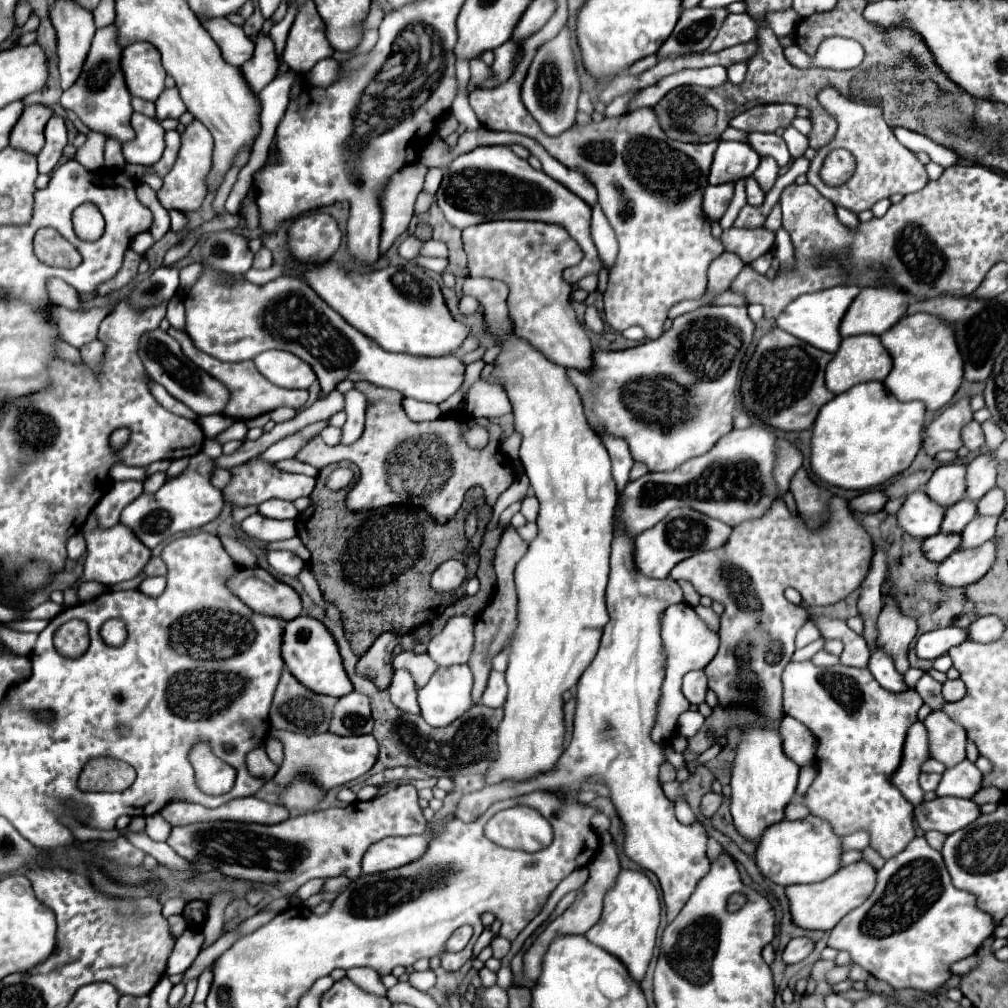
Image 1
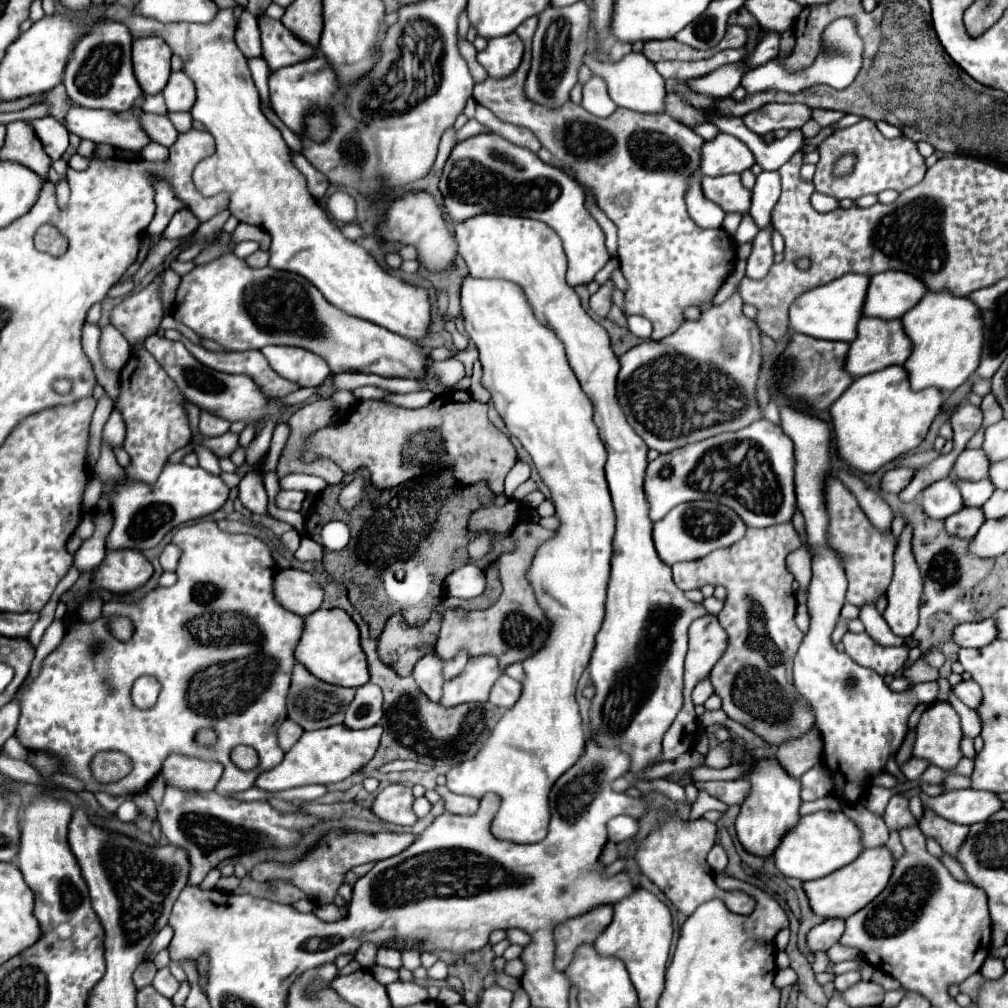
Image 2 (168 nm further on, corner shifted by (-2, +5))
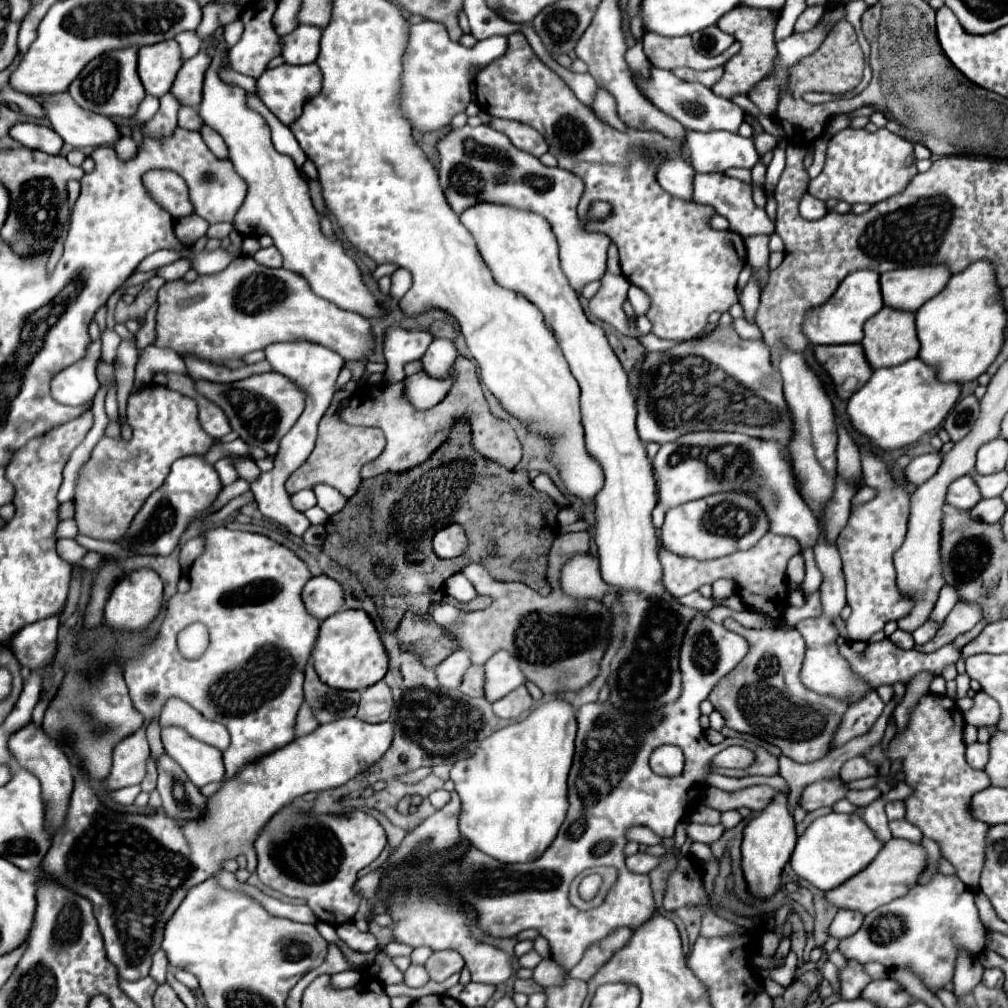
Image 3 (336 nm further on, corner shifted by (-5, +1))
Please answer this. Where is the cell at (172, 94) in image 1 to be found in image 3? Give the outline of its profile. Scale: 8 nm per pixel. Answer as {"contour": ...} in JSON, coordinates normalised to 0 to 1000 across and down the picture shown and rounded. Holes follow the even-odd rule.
{"contour":[[[199,49],[193,57],[182,63],[170,86],[170,92],[178,96],[180,104],[195,106],[199,102],[199,88],[201,88],[201,78],[207,68],[207,63],[209,63],[209,57],[205,55],[203,49]]]}

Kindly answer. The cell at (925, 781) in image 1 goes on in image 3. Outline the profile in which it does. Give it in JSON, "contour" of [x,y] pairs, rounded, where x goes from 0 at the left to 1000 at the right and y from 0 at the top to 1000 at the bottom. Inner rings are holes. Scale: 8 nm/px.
{"contour":[[[971,735],[963,737],[959,741],[959,755],[963,761],[975,763],[981,755],[981,737],[971,737]]]}

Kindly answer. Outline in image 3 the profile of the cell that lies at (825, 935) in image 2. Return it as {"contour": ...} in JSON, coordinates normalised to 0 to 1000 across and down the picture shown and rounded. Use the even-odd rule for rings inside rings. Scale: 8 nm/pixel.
{"contour":[[[832,902],[832,906],[828,908],[828,914],[824,916],[822,926],[830,932],[842,930],[846,928],[856,916],[856,906],[852,904],[842,904],[842,902]]]}

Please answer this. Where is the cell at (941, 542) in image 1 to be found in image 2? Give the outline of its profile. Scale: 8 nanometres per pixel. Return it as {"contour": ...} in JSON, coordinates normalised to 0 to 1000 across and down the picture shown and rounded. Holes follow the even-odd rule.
{"contour":[[[956,503],[954,507],[946,509],[944,513],[940,513],[937,517],[937,525],[940,525],[940,529],[948,531],[948,533],[956,533],[956,535],[964,535],[970,525],[976,519],[976,511],[974,505],[964,505],[964,503]]]}

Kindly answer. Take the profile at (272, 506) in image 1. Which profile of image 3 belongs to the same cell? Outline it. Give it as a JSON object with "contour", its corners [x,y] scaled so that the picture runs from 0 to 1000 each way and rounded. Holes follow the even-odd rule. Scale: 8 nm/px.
{"contour":[[[307,485],[293,489],[293,491],[289,493],[289,497],[291,497],[291,503],[293,503],[295,507],[305,507],[305,505],[309,505],[309,503],[314,499],[313,489],[307,487]]]}

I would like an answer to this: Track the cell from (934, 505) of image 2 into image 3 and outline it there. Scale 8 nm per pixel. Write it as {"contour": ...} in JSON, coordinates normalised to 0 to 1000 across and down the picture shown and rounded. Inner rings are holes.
{"contour":[[[957,471],[957,473],[951,473],[949,477],[943,479],[941,483],[941,489],[939,489],[939,499],[947,501],[949,505],[965,505],[971,497],[973,497],[973,489],[971,489],[971,483],[967,481],[967,475],[965,471]]]}

